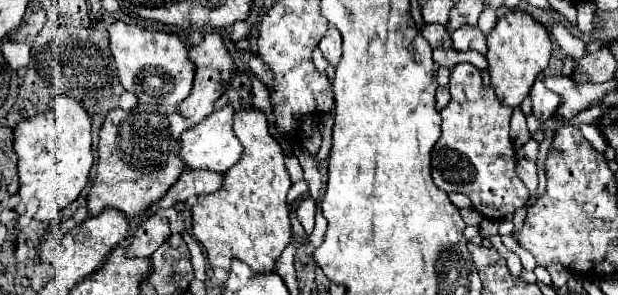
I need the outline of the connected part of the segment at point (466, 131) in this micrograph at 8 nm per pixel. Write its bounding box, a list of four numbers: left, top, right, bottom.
[431,63,529,219]

